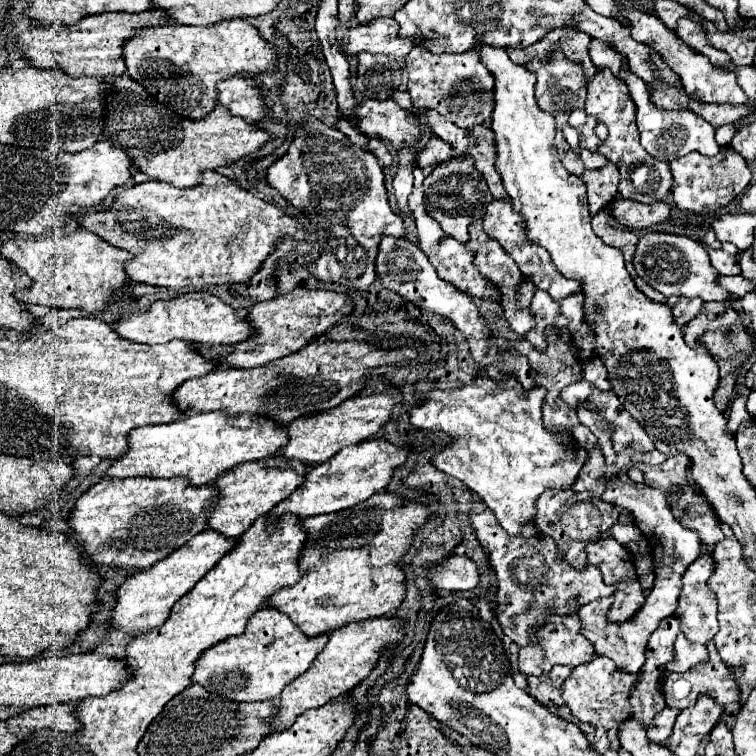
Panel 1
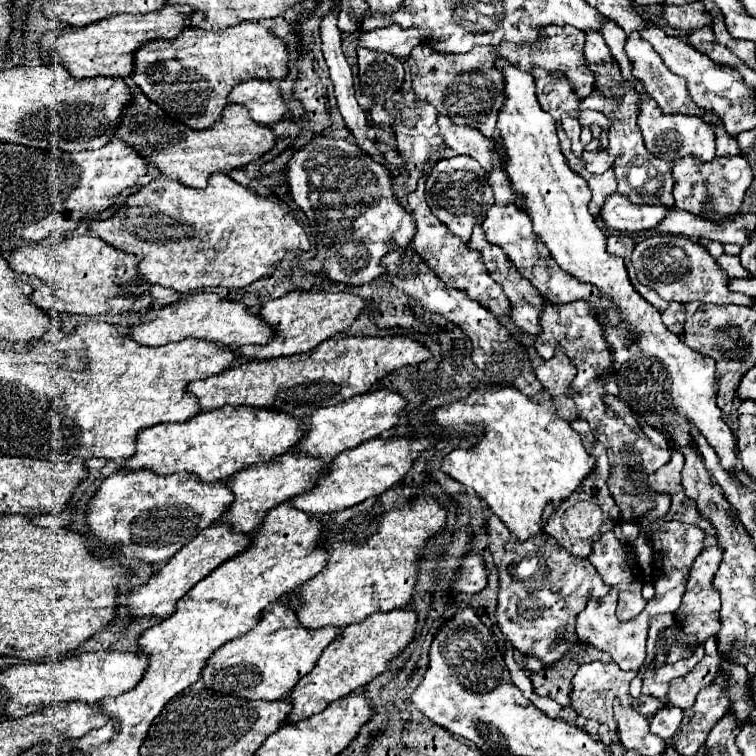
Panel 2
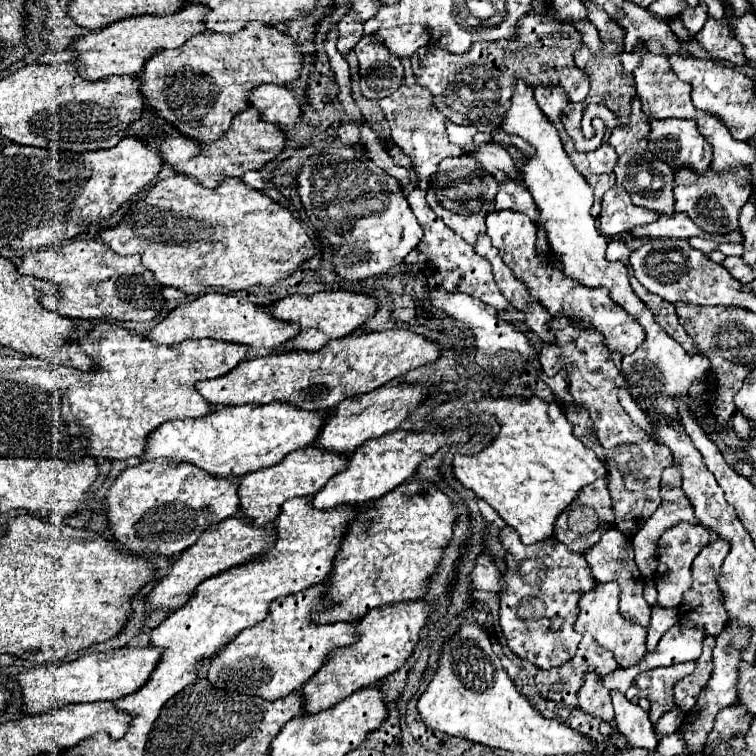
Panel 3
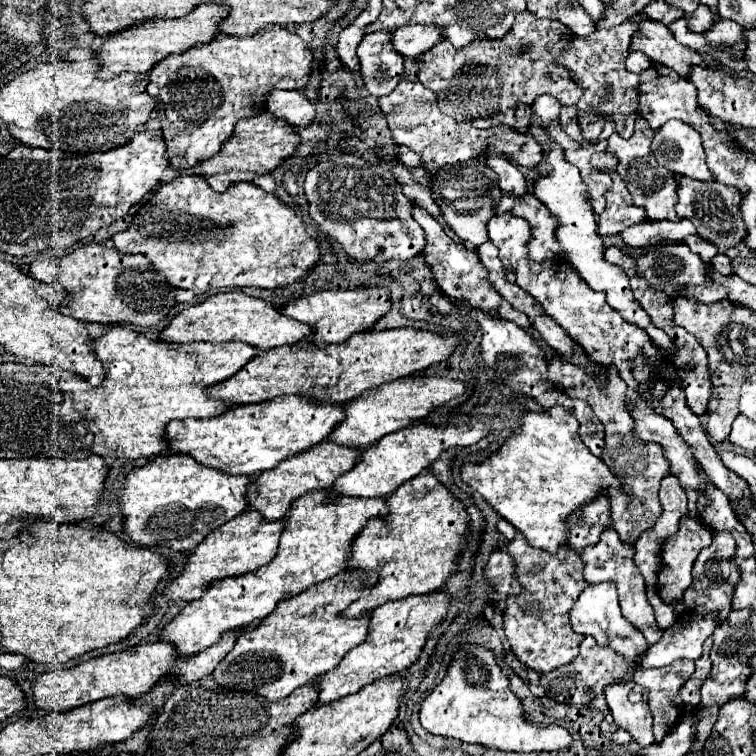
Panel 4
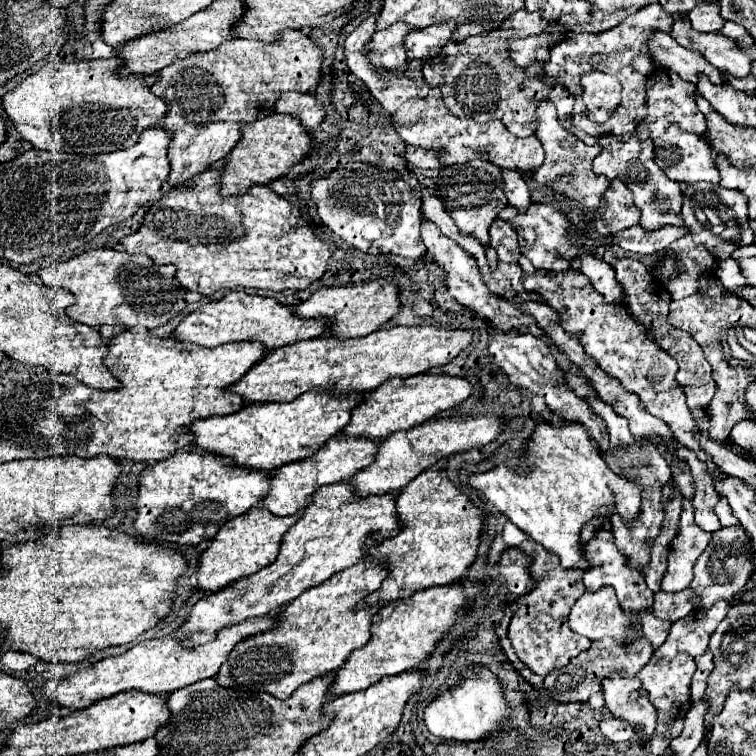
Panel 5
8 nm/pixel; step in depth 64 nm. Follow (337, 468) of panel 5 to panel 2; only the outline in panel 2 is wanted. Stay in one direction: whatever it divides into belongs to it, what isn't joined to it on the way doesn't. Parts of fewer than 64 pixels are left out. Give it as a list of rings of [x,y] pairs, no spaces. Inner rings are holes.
[[[280,454],[272,458],[270,462],[264,464],[252,464],[252,468],[244,468],[244,472],[236,472],[232,480],[226,480],[226,486],[234,494],[234,502],[230,508],[218,518],[220,524],[228,524],[232,532],[244,532],[250,534],[256,526],[262,524],[262,518],[266,512],[288,498],[308,490],[314,486],[314,480],[320,470],[326,470],[328,464],[318,460],[318,458],[308,458],[308,456],[296,456],[296,454]]]

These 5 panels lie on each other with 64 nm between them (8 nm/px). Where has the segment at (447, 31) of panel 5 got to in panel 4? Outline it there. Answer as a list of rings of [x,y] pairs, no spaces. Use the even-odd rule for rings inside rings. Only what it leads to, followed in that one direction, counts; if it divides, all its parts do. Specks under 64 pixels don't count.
[[[402,26],[392,30],[392,46],[406,58],[416,58],[418,54],[430,50],[436,42],[440,42],[440,30],[436,26]]]

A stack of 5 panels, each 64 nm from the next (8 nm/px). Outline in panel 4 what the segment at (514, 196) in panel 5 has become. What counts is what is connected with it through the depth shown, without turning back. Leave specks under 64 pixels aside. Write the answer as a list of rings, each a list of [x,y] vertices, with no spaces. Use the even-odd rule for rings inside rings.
[[[490,156],[486,166],[498,174],[498,186],[502,188],[502,192],[508,192],[512,196],[526,194],[528,184],[526,184],[524,176],[506,156]]]

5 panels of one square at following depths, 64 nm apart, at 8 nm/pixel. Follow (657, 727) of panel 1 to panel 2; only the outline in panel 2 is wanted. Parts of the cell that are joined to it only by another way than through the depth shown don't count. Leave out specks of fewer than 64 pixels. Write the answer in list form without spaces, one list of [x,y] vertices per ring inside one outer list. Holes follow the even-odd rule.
[[[664,706],[662,710],[656,712],[656,716],[650,722],[650,732],[660,736],[664,742],[668,742],[672,738],[672,734],[676,732],[678,724],[682,720],[682,710],[674,708],[674,706]]]

